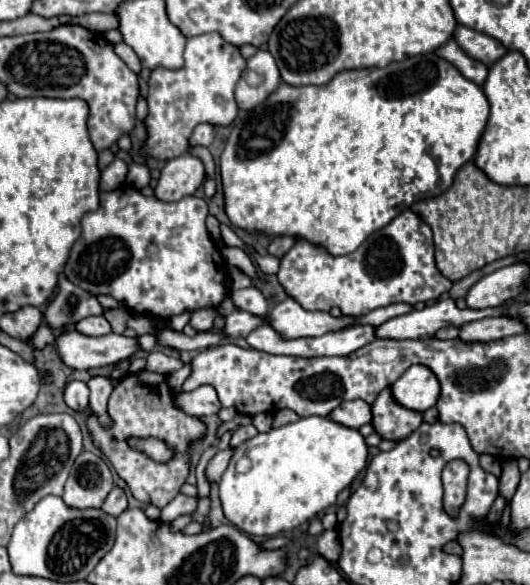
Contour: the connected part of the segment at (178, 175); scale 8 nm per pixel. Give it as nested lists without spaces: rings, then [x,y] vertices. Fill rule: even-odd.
[[[177,156],[171,158],[161,170],[159,184],[155,188],[155,196],[163,202],[181,200],[183,196],[193,194],[205,178],[203,164],[197,156]]]

